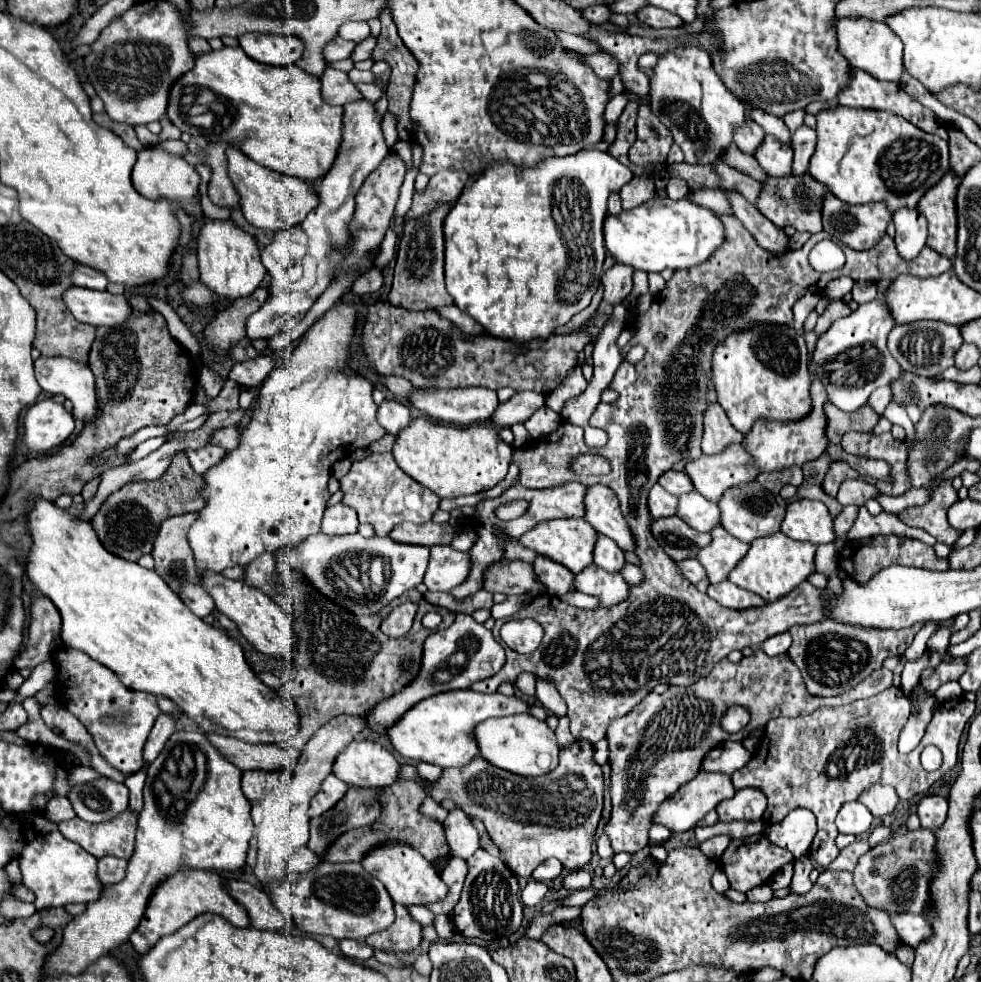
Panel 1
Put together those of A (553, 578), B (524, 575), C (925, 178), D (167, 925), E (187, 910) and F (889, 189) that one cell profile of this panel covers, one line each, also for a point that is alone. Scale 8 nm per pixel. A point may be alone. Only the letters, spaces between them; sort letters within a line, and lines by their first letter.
A
B
C F
D E

